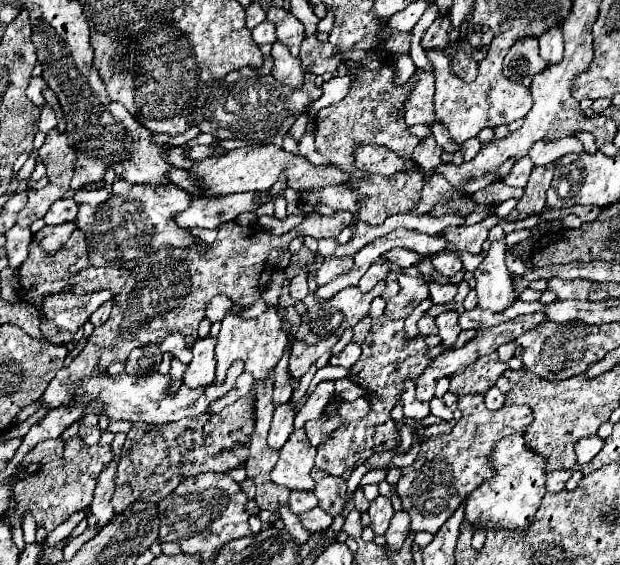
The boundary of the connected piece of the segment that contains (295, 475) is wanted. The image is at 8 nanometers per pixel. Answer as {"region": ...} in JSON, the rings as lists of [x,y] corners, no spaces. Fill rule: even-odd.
{"region":[[[295,429],[289,437],[289,441],[279,451],[279,461],[275,469],[271,471],[271,479],[277,485],[283,485],[287,489],[303,489],[311,491],[315,487],[311,479],[311,469],[315,461],[315,447],[311,447],[305,429]]]}

